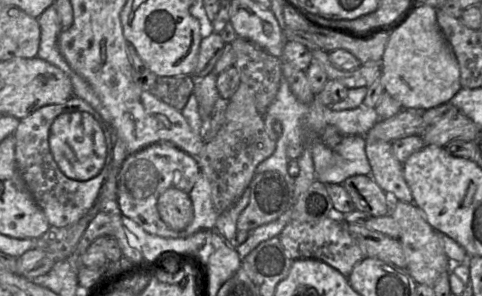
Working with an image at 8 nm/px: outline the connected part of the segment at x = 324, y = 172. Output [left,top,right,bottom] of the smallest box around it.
[311,135,371,184]

